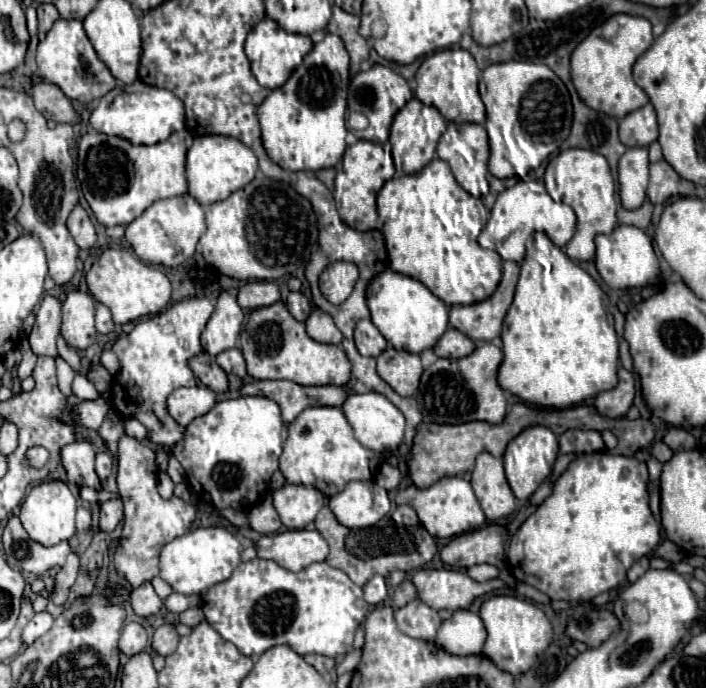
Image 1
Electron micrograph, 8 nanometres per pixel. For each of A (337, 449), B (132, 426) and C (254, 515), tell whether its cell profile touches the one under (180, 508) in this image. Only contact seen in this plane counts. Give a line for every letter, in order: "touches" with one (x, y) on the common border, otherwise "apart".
A: apart
B: touches (135, 438)
C: apart

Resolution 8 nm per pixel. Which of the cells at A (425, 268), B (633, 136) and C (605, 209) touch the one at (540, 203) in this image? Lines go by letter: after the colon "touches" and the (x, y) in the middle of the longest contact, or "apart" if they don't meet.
A: touches (483, 246)
B: apart
C: touches (568, 206)

